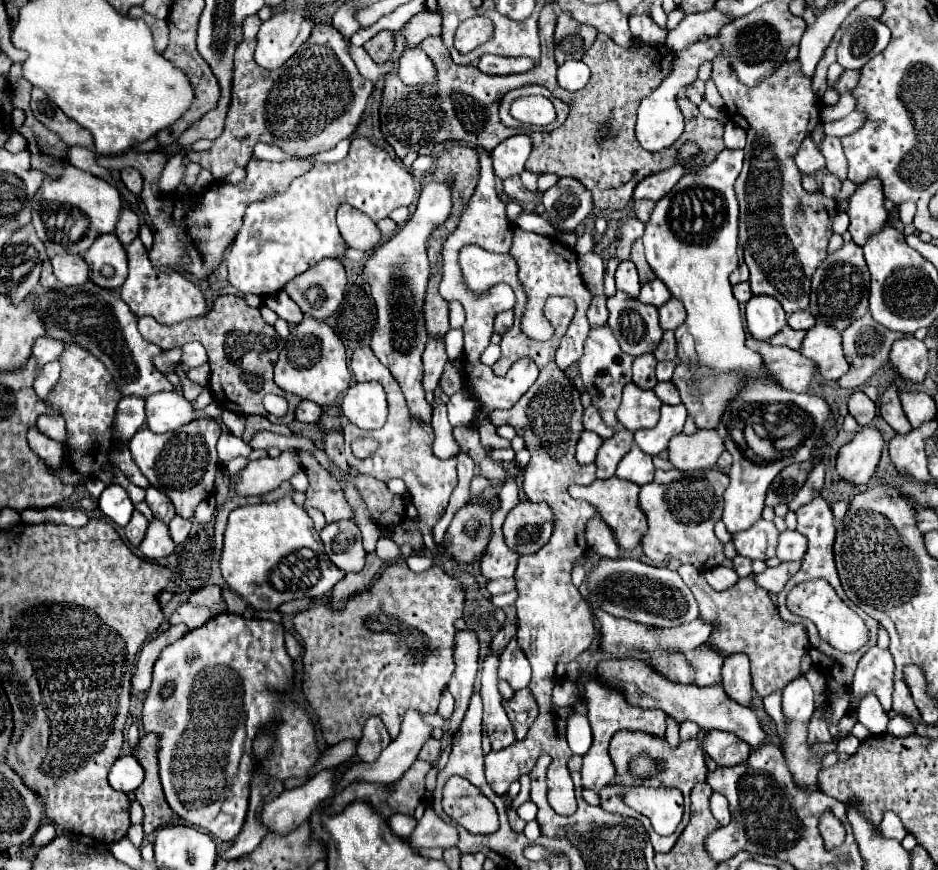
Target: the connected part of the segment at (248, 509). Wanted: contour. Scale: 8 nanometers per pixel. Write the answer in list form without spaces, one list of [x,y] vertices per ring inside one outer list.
[[[290,497],[278,499],[274,503],[246,505],[238,507],[228,517],[228,527],[224,533],[224,547],[220,557],[220,571],[232,591],[236,591],[254,609],[278,609],[282,603],[302,597],[322,597],[332,591],[332,587],[344,577],[344,571],[336,569],[324,553],[322,541],[314,537],[314,525],[304,507],[296,505]]]

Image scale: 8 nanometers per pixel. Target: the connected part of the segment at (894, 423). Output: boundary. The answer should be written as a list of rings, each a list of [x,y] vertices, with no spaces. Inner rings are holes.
[[[892,385],[888,387],[882,395],[880,395],[880,415],[884,417],[884,421],[900,435],[910,433],[912,425],[906,417],[906,413],[902,411],[900,399],[898,399],[898,389]]]

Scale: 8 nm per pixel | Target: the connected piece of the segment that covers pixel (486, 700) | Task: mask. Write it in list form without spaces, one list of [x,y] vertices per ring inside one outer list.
[[[488,651],[482,659],[482,703],[484,703],[484,723],[488,727],[488,737],[492,741],[492,749],[506,749],[516,741],[512,723],[504,711],[502,695],[498,693],[498,665],[500,651]]]

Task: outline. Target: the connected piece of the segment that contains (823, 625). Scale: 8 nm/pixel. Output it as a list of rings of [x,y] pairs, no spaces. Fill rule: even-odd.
[[[804,581],[804,585],[796,585],[788,595],[788,609],[816,623],[820,637],[836,649],[856,651],[868,641],[866,623],[836,595],[836,591],[828,585],[828,581]]]

